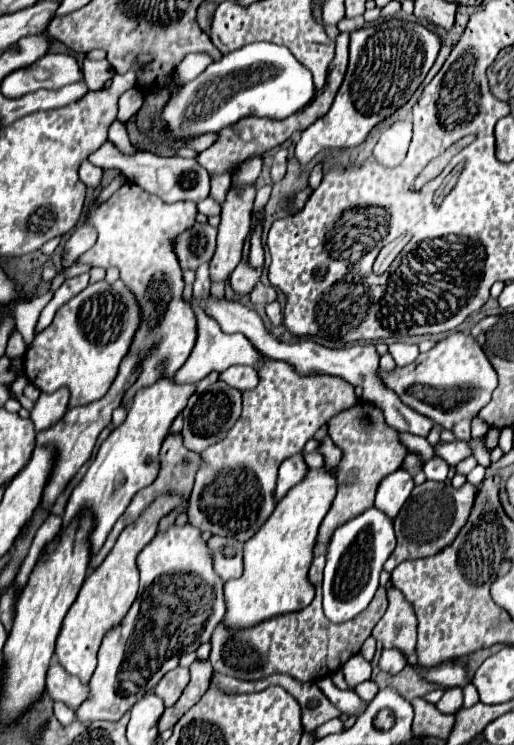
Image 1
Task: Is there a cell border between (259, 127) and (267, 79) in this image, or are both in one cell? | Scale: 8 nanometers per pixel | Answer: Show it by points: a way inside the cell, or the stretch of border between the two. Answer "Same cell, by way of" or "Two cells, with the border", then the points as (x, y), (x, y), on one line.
Two cells, with the border (220, 129), (231, 126), (238, 122), (238, 120), (248, 116), (283, 120), (288, 118), (288, 116), (293, 116), (303, 108)

